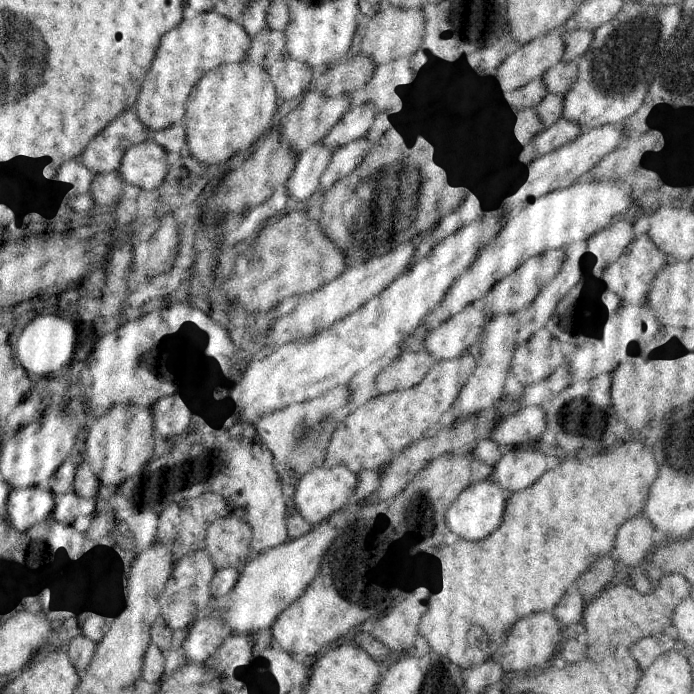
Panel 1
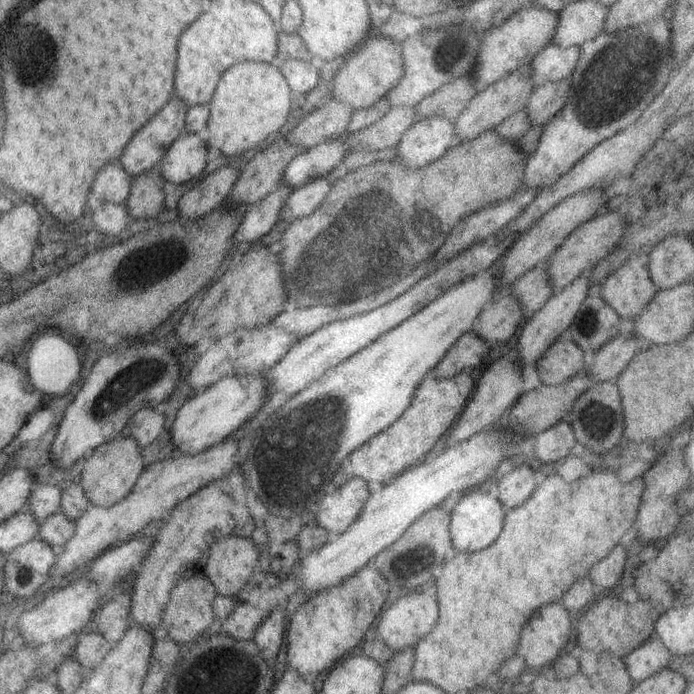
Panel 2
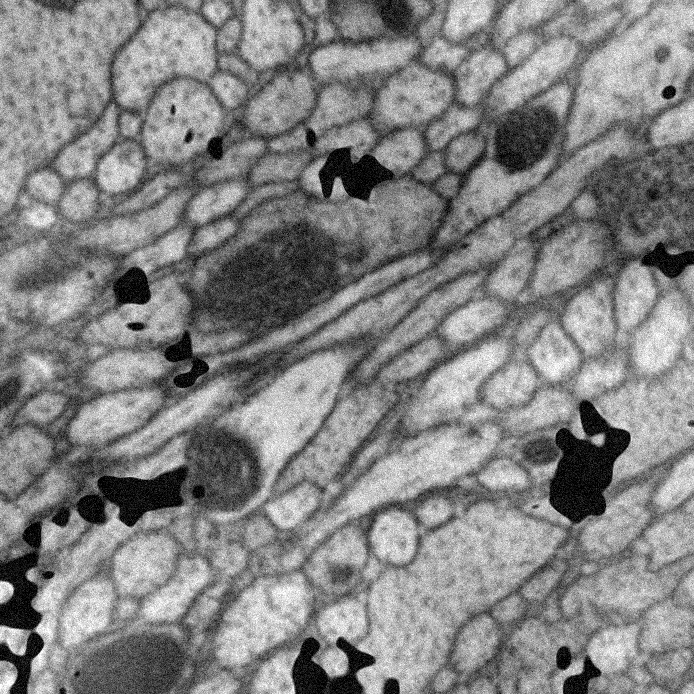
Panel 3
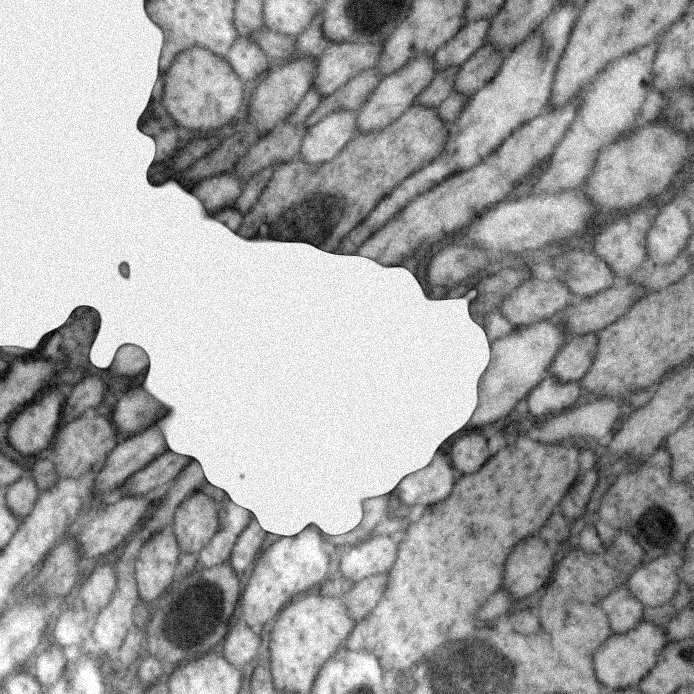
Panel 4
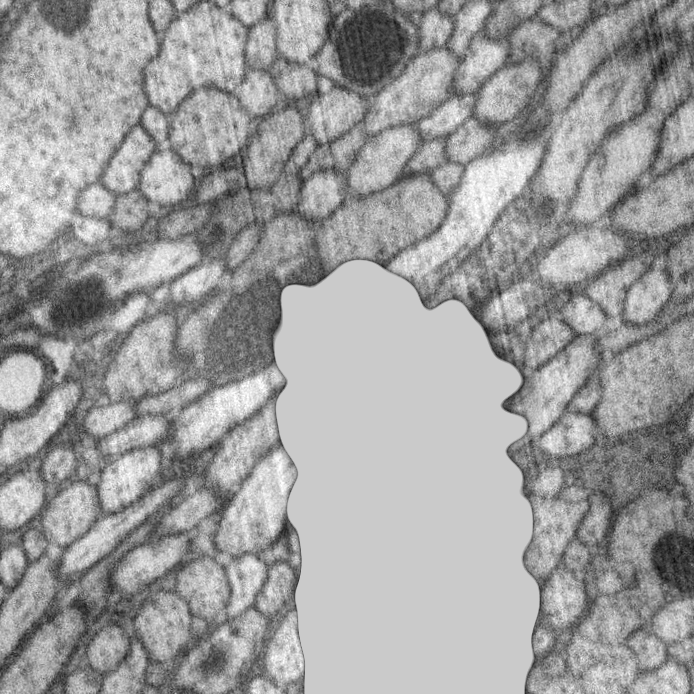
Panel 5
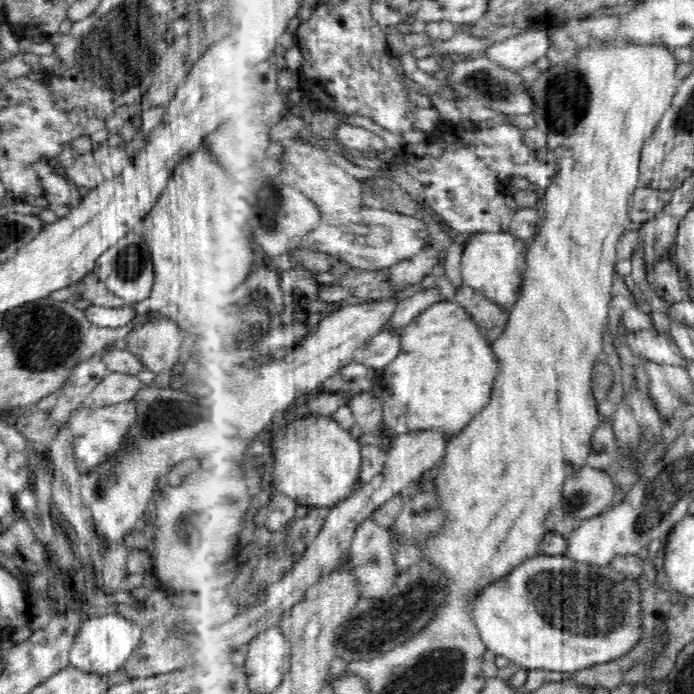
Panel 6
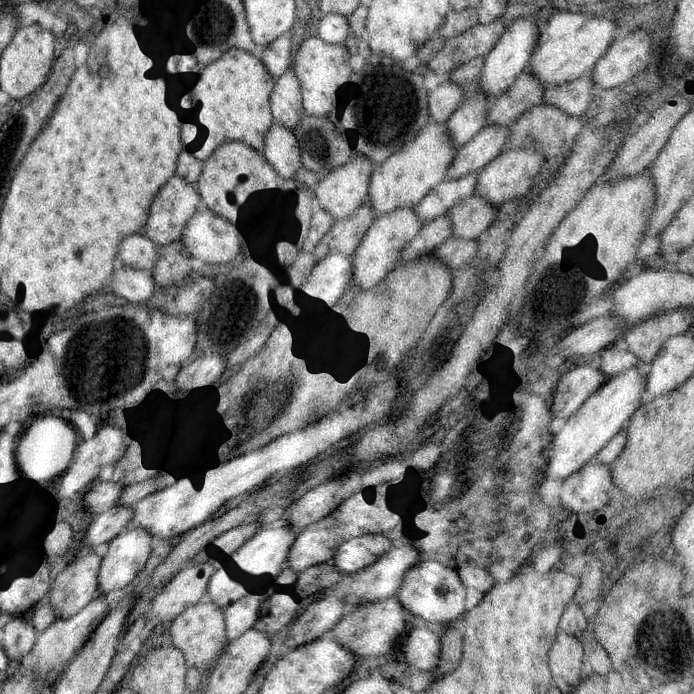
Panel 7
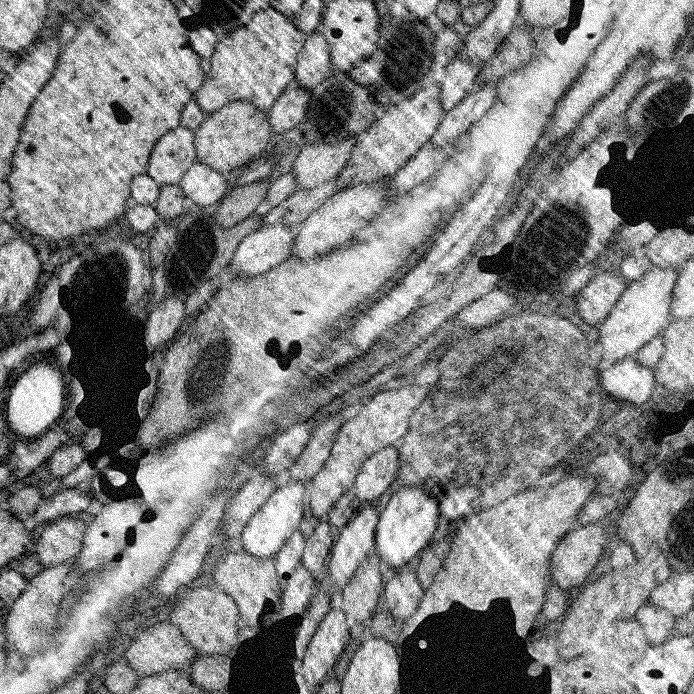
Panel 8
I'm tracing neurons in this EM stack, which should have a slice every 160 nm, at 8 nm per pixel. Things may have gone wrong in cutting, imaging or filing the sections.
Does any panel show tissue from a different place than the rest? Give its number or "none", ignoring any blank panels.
6

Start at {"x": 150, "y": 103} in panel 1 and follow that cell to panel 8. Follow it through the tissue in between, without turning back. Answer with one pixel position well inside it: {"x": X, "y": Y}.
{"x": 254, "y": 64}

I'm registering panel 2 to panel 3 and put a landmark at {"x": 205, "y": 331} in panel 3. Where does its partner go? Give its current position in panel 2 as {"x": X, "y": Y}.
{"x": 269, "y": 327}

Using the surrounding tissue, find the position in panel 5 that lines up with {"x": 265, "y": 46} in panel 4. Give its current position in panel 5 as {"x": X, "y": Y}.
{"x": 272, "y": 74}

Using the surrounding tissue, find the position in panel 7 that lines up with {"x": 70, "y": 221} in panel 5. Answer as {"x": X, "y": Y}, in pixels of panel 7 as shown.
{"x": 97, "y": 270}

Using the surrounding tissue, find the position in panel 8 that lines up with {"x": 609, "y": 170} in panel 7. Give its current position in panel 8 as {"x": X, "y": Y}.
{"x": 623, "y": 76}

